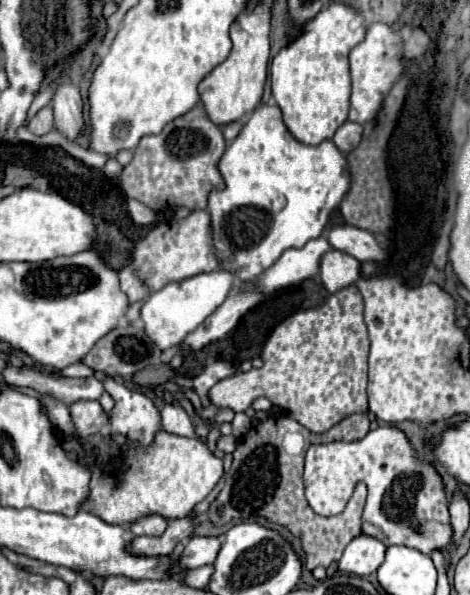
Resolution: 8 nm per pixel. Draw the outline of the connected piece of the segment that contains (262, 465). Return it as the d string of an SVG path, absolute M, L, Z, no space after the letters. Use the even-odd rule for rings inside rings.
M357 412L343 418L331 430L323 434L313 434L299 422L289 416L267 418L265 422L255 424L245 436L239 438L237 450L233 452L233 464L225 476L225 486L211 502L207 510L207 520L213 526L225 526L233 518L251 520L255 516L263 516L273 524L285 526L293 536L301 540L301 548L305 552L305 568L313 572L317 566L329 568L329 564L339 562L345 546L359 536L361 532L361 514L367 500L365 484L357 484L355 492L347 504L347 508L337 516L319 516L311 510L305 500L303 490L303 466L305 466L305 448L309 444L329 444L329 442L355 442L361 440L369 432L367 412ZM297 432L297 450L287 446L285 434Z

